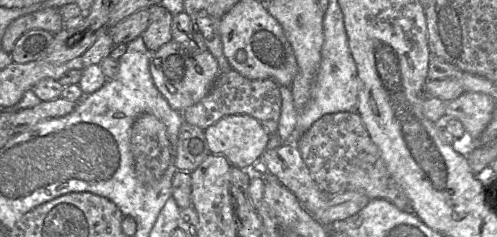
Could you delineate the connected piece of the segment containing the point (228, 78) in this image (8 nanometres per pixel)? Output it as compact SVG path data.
M234 69L219 73L210 91L200 101L182 111L183 122L203 131L228 115L247 114L255 118L267 133L275 135L281 114L282 98L279 85L270 78L249 79Z

